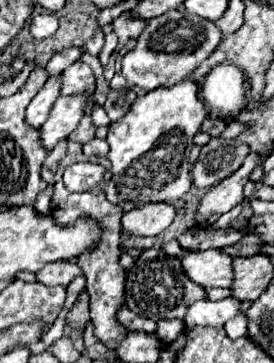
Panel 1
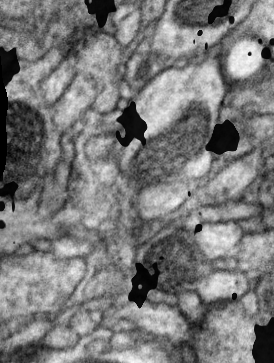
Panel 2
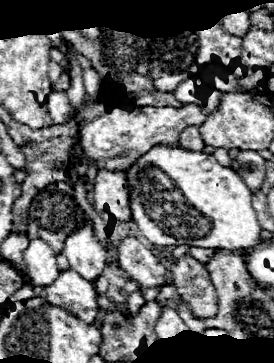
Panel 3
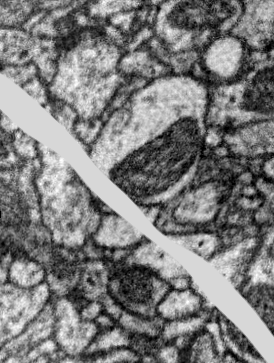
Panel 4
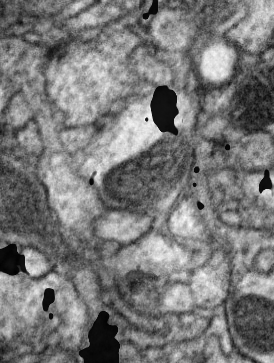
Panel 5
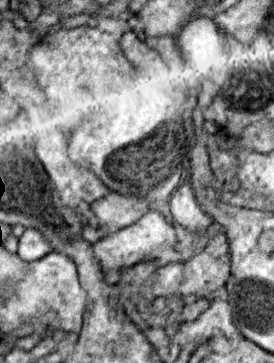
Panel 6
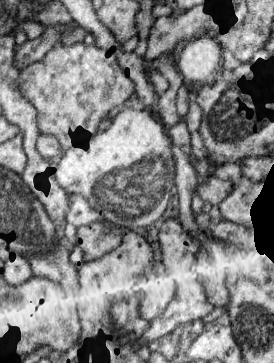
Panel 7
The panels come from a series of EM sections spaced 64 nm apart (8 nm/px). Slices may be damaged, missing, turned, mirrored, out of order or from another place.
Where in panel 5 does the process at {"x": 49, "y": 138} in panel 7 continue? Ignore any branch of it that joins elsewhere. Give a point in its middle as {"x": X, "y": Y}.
{"x": 76, "y": 139}

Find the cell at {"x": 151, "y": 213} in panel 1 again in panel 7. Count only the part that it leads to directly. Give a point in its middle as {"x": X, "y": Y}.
{"x": 93, "y": 239}

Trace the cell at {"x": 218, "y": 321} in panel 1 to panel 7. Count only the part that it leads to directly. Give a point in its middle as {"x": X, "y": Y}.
{"x": 155, "y": 302}

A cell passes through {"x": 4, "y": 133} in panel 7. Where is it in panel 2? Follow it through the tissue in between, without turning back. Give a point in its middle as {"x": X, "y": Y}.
{"x": 57, "y": 84}

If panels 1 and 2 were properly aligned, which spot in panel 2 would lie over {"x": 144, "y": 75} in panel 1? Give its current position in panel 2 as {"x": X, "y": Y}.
{"x": 166, "y": 46}

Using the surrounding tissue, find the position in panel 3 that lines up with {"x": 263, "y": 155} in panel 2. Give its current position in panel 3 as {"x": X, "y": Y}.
{"x": 175, "y": 296}

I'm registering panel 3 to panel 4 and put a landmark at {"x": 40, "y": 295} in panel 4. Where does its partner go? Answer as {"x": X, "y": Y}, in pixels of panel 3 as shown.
{"x": 38, "y": 118}

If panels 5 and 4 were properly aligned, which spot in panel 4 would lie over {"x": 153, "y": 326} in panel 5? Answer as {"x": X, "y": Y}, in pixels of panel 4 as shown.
{"x": 146, "y": 333}

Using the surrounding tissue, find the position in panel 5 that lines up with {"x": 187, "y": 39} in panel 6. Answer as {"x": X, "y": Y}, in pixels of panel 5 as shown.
{"x": 197, "y": 52}

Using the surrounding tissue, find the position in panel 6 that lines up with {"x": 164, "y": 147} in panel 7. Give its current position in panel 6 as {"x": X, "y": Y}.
{"x": 175, "y": 122}

